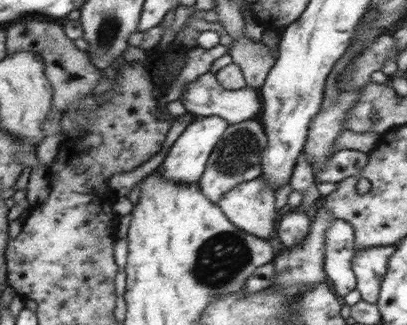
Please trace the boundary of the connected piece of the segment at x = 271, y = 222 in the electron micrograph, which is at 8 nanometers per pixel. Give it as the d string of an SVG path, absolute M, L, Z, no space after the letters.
M259 176L251 181L235 185L231 191L223 195L222 199L219 199L217 205L229 221L239 229L261 239L274 241L277 245L275 235L281 212L275 208L275 191L275 186L271 186L263 176Z

